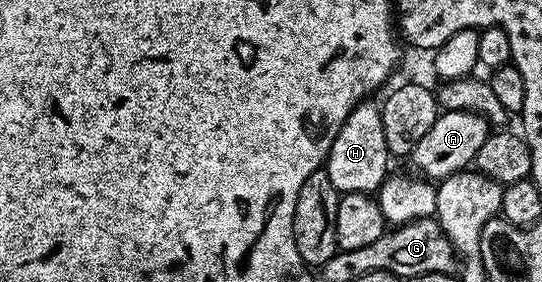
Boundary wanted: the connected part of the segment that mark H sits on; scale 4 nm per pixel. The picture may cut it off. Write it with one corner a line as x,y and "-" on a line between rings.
365,99
356,104
353,111
350,112
349,118
346,119
341,130
333,140
333,146
324,163
324,171
329,174
329,180
333,183
335,189
340,194
366,192
368,194
378,191
390,173
389,162
391,155
385,142
384,123
381,120
382,109
380,105
372,99

